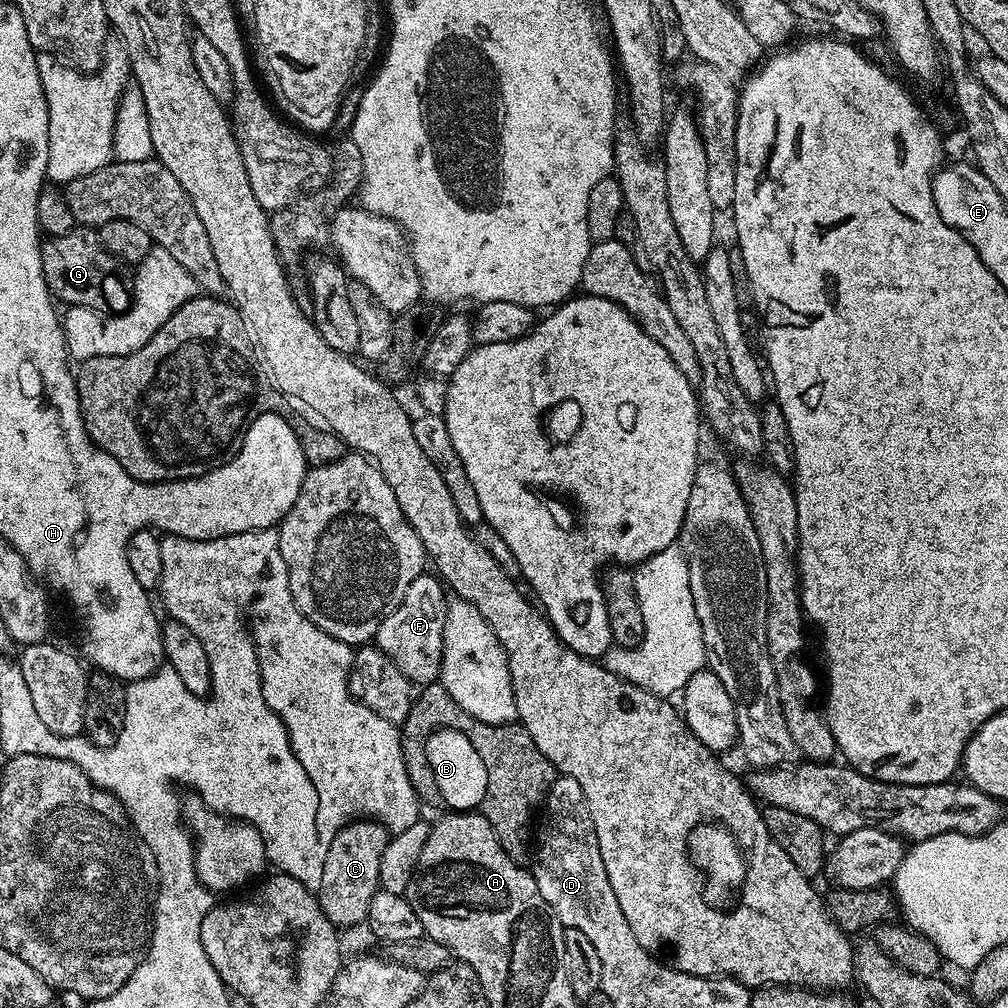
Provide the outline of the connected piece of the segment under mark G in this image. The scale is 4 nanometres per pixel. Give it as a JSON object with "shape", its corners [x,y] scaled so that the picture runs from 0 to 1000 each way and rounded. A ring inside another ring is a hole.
{"shape":[[[75,224],[63,234],[45,237],[40,244],[40,255],[48,288],[57,299],[64,298],[64,303],[73,306],[103,308],[107,294],[115,294],[114,309],[121,312],[127,306],[127,278],[119,274],[121,263],[102,246],[92,227]]]}

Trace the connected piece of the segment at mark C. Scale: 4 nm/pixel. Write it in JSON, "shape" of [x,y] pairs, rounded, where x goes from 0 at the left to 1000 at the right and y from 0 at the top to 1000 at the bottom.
{"shape":[[[353,812],[342,817],[331,835],[327,835],[315,892],[323,911],[335,923],[364,914],[367,891],[377,881],[377,856],[386,832],[385,822],[376,813]]]}

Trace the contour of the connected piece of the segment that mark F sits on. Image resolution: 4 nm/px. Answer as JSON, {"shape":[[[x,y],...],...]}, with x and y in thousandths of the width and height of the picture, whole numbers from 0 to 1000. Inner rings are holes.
{"shape":[[[418,569],[415,573],[411,573],[411,577],[407,577],[407,585],[403,585],[397,600],[378,615],[371,632],[372,642],[378,643],[391,657],[391,661],[395,661],[395,665],[399,665],[399,669],[403,669],[403,673],[413,681],[432,679],[437,673],[440,648],[440,622],[445,597],[445,592],[440,591],[440,587],[442,588],[441,580],[432,570]]]}

